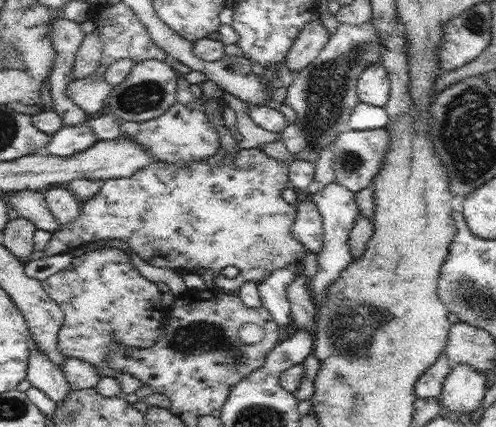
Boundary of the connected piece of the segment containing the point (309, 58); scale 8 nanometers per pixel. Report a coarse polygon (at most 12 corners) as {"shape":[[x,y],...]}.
{"shape":[[319,17],[301,29],[283,63],[294,74],[319,56],[329,39]]}

